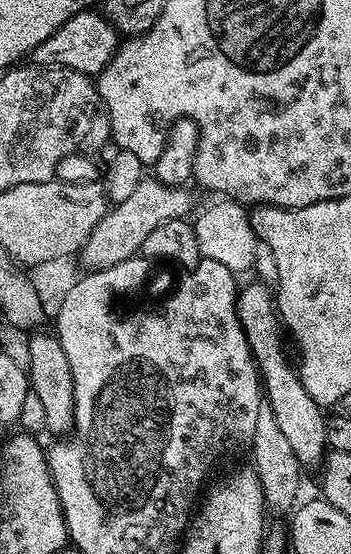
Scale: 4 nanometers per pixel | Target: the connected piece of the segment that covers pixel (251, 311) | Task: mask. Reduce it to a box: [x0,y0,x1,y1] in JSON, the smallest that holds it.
[235,283,329,468]

